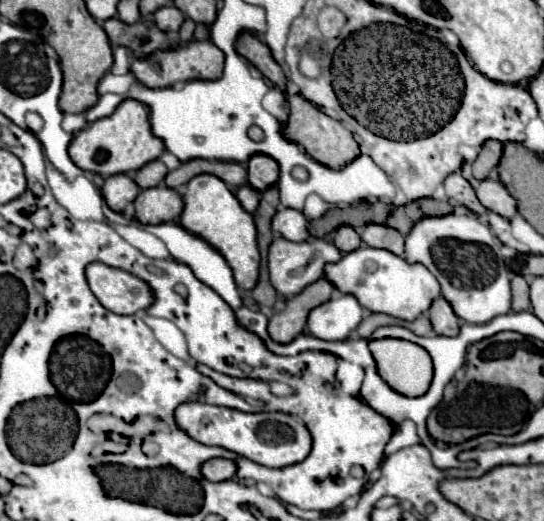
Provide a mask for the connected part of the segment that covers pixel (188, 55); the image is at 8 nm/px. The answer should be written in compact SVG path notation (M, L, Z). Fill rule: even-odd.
M191 39L187 45L179 45L177 49L165 49L151 53L145 59L135 59L131 65L131 73L137 77L139 83L147 87L171 87L177 81L191 81L191 79L219 79L223 69L223 53L211 41L197 41Z

